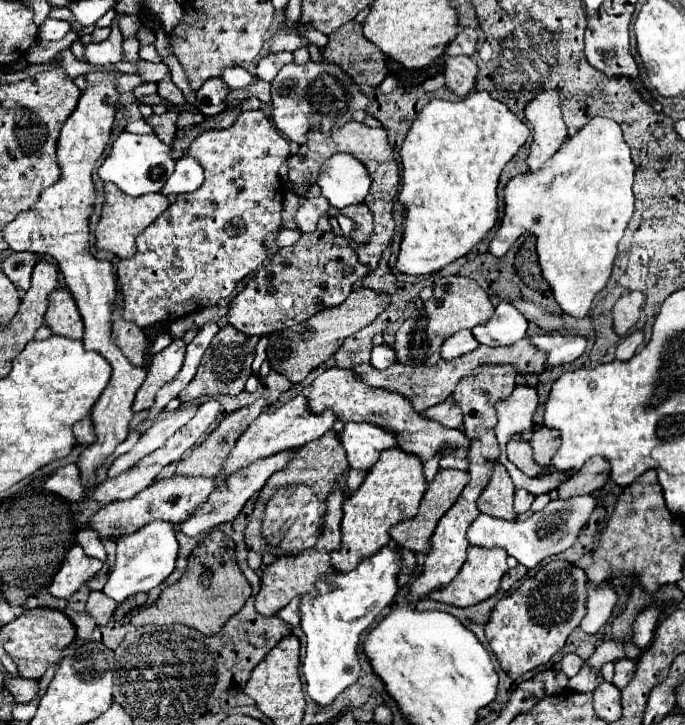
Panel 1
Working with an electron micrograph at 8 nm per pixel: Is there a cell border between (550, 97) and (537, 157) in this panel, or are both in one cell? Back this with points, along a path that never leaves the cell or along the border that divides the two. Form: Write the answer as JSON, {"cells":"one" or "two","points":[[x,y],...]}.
{"cells":"one","points":[[539,157]]}

